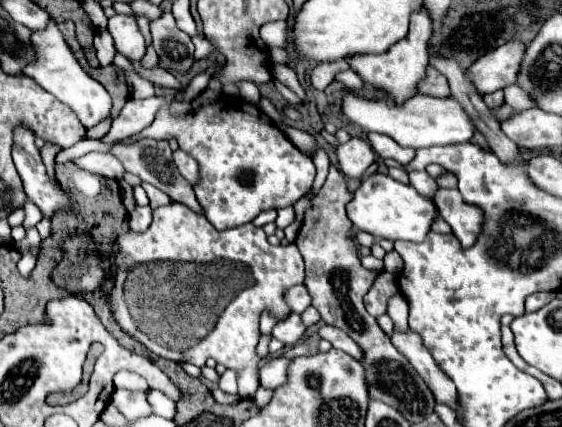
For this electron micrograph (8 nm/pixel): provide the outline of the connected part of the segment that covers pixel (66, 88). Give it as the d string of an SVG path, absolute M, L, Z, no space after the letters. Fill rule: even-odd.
M50 20L50 24L44 30L34 30L30 36L36 60L32 60L30 64L26 64L22 68L22 74L30 76L32 80L36 80L44 90L48 90L50 94L54 94L60 102L68 104L78 120L86 126L92 128L98 122L102 122L104 118L110 116L110 94L106 92L106 88L102 88L102 84L98 84L94 78L90 78L78 64L78 60L72 56L68 44L64 42L62 32L58 30L56 22Z

